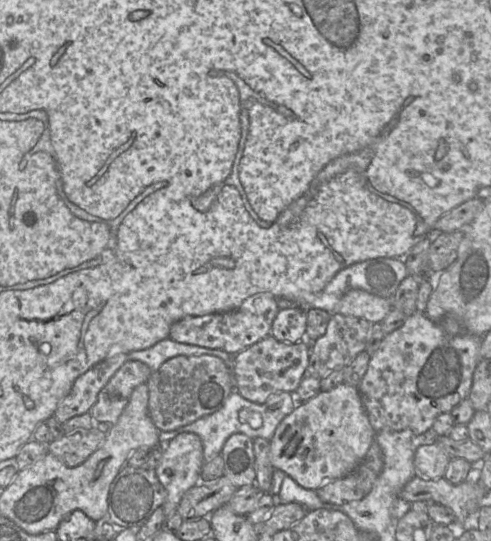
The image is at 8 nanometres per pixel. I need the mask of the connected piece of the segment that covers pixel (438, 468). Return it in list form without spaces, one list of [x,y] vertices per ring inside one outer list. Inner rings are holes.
[[[436,443],[421,445],[414,455],[415,475],[429,480],[444,478],[450,457]]]

